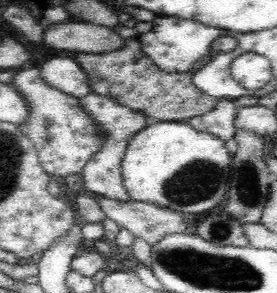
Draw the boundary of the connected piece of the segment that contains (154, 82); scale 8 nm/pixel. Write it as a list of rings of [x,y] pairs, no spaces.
[[[138,37],[124,40],[126,43],[120,49],[110,53],[74,52],[70,55],[86,72],[93,91],[97,91],[103,97],[114,98],[114,101],[118,101],[122,106],[142,112],[146,117],[156,117],[160,122],[184,122],[190,117],[204,115],[216,107],[218,99],[197,89],[190,75],[168,73],[160,69],[142,51]]]

